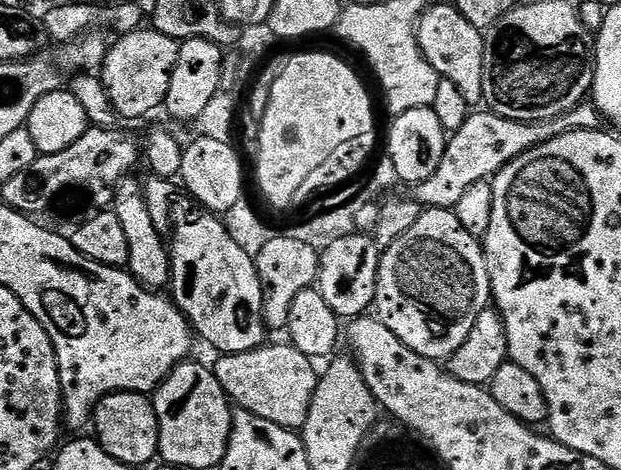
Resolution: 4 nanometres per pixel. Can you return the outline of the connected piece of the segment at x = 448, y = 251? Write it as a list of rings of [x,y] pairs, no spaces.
[[[431,207],[422,210],[420,217],[415,221],[415,225],[411,225],[411,229],[407,229],[407,233],[403,233],[403,237],[399,237],[392,245],[384,248],[379,265],[379,277],[377,278],[375,315],[376,318],[383,321],[383,325],[387,325],[387,329],[391,329],[391,333],[395,333],[395,337],[399,337],[399,341],[403,341],[403,345],[407,345],[407,349],[415,349],[415,353],[419,353],[428,359],[447,361],[455,353],[455,349],[459,349],[459,345],[463,345],[463,341],[467,341],[467,333],[471,333],[471,329],[475,329],[475,321],[479,321],[479,313],[486,311],[490,303],[489,270],[487,269],[482,240],[475,238],[471,233],[467,233],[467,229],[463,229],[463,225],[459,225],[456,210],[444,207]]]

